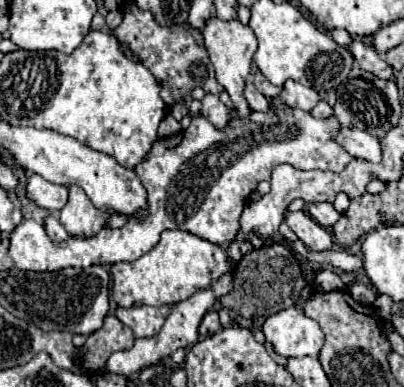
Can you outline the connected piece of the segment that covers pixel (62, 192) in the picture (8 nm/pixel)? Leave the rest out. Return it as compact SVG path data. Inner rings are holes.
M31 175L27 183L27 195L39 205L49 211L59 211L65 207L69 189L65 185L55 185L45 181L41 175Z

